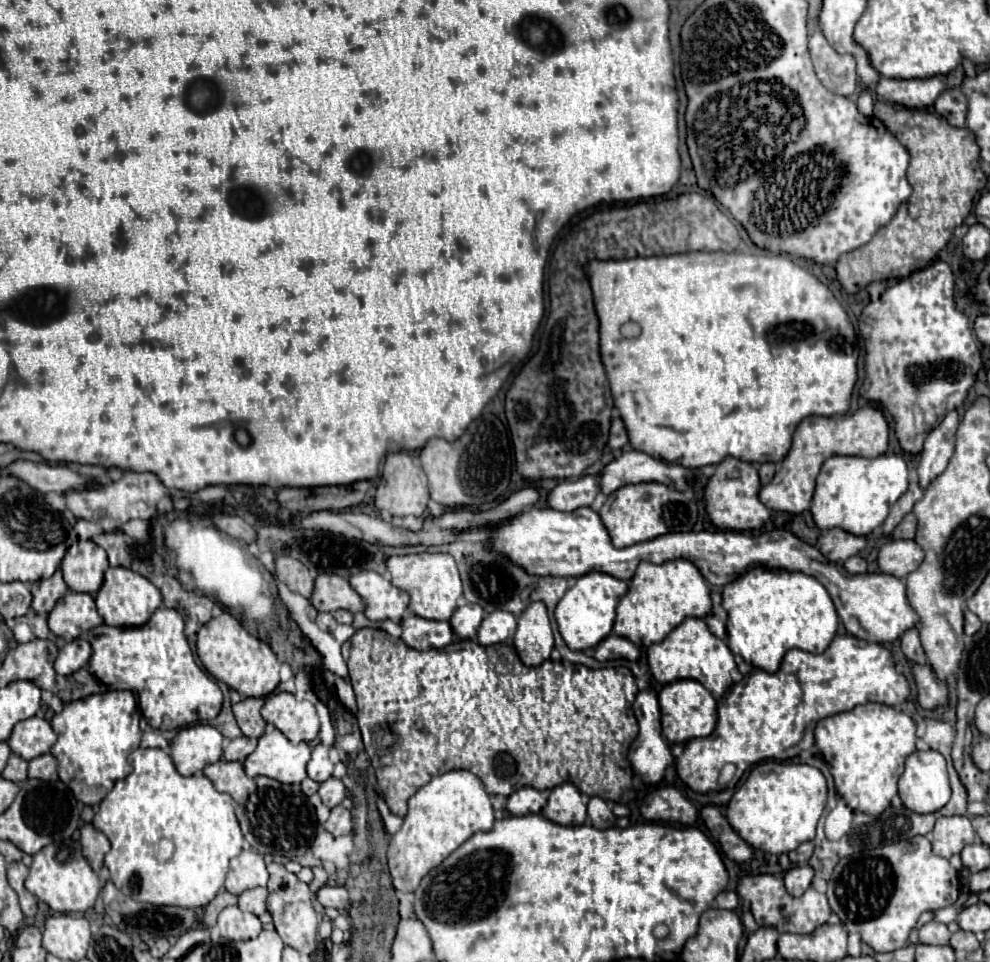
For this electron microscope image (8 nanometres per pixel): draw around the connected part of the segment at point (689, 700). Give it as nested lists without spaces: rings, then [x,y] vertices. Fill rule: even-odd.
[[[682,679],[666,685],[658,693],[658,701],[662,711],[662,735],[666,735],[670,743],[686,743],[694,737],[708,737],[716,727],[716,699],[694,679]]]

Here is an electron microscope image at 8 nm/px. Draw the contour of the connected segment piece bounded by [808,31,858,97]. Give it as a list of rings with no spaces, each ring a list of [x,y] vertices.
[[[816,31],[810,37],[810,55],[814,61],[814,69],[820,77],[820,81],[840,95],[852,97],[858,87],[858,75],[856,75],[856,59],[852,55],[840,55],[822,35],[822,31]]]

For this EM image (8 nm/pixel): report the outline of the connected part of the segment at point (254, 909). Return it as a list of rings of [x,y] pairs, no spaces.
[[[264,887],[248,889],[238,897],[238,907],[242,911],[248,911],[248,913],[254,913],[256,917],[260,917],[266,913],[266,897],[268,897],[268,891]]]

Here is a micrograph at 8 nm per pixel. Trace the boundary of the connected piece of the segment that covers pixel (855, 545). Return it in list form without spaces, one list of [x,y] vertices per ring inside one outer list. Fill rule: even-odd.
[[[830,529],[824,531],[818,537],[818,549],[820,553],[834,563],[842,563],[848,557],[856,555],[860,549],[864,549],[866,539],[864,537],[856,537],[852,533],[846,533],[842,529]]]

